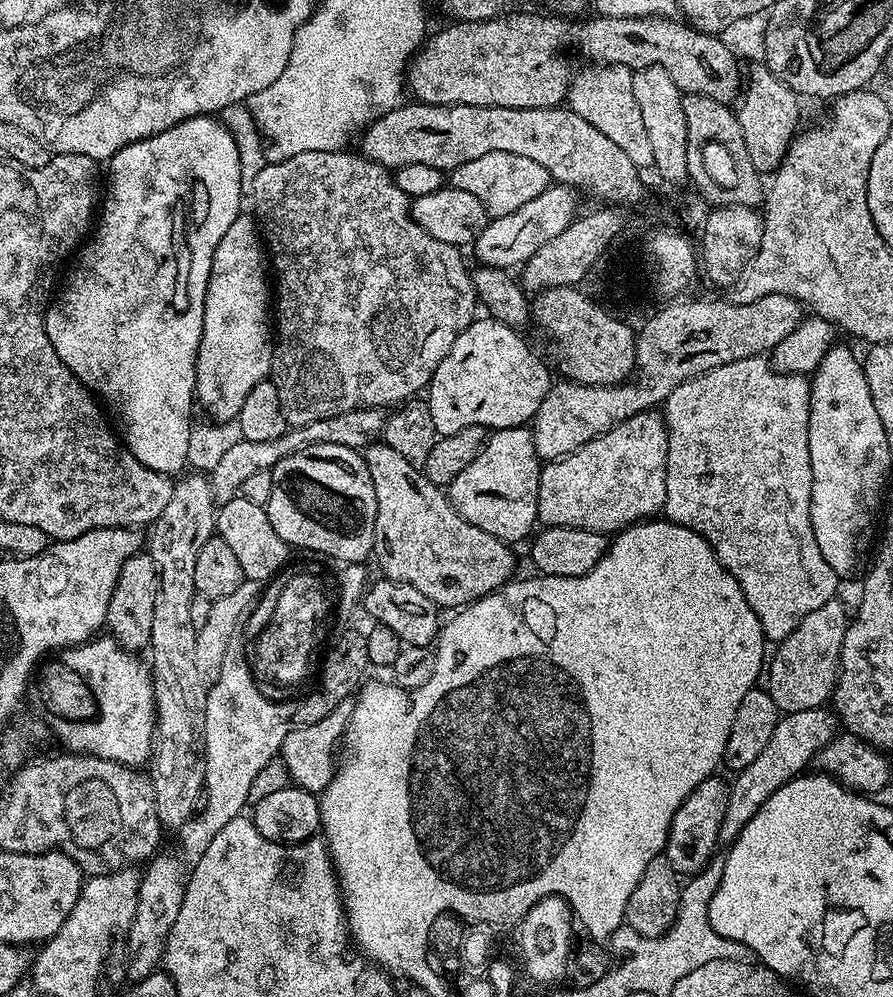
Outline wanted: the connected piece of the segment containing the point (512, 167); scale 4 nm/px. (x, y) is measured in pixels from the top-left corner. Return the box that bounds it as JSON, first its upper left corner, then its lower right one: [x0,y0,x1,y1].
[451,152,550,218]

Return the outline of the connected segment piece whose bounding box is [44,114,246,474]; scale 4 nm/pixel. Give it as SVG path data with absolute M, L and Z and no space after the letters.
M215 115L192 116L158 134L147 136L133 144L127 144L125 148L111 156L106 167L108 167L108 193L105 196L103 193L102 207L99 209L94 231L87 243L79 249L80 257L77 258L76 265L73 266L72 273L69 274L68 281L64 284L64 289L62 289L62 284L59 291L55 293L54 299L49 303L44 314L44 329L50 338L50 346L54 346L58 358L66 362L68 369L84 383L89 392L99 397L105 405L108 403L116 411L116 420L120 423L118 432L122 437L123 447L127 448L130 454L134 454L134 458L138 458L142 466L150 470L165 474L173 474L172 472L180 474L185 471L188 464L188 447L194 427L192 404L194 408L196 359L202 338L206 286L212 273L214 250L218 250L218 242L222 242L222 234L230 230L234 218L242 214L240 195L243 192L245 195L246 192L246 185L240 180L238 146L230 130Z

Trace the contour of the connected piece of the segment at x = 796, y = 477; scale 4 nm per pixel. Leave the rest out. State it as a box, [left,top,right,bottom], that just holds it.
[662,356,838,642]

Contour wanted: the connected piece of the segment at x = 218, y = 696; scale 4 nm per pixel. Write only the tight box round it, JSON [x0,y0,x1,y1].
[126,635,293,981]

